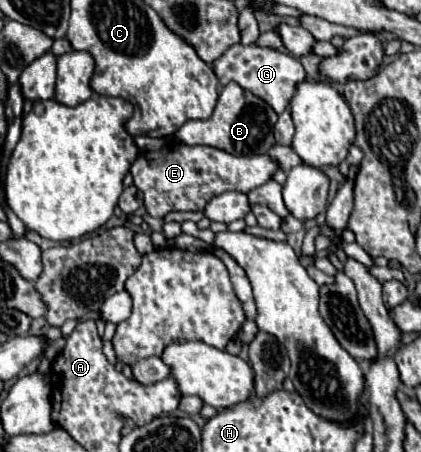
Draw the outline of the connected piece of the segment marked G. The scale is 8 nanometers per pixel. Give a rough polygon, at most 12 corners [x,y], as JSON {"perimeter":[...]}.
{"perimeter":[[258,44],[230,46],[214,68],[276,114],[306,78],[300,60]]}

